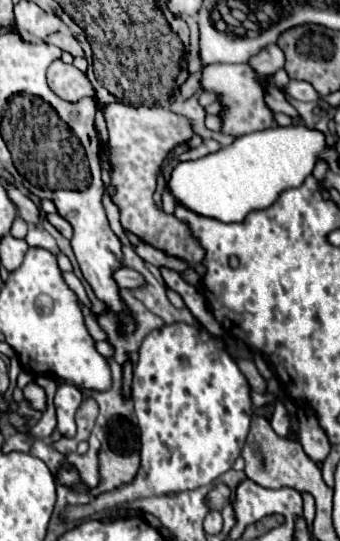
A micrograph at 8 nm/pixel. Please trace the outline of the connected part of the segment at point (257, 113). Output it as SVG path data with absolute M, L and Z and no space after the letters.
M239 63L239 65L205 65L201 71L201 89L205 91L213 91L219 99L219 103L223 105L221 111L221 133L231 135L231 137L239 137L251 131L263 131L269 129L273 125L273 111L267 107L265 103L265 87L259 81L259 75L253 71L253 67L249 67L247 63Z

